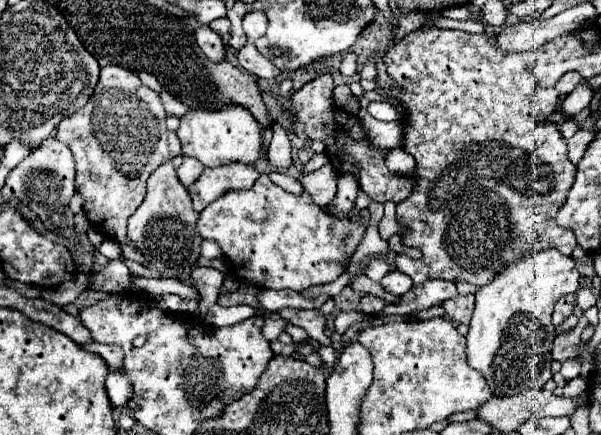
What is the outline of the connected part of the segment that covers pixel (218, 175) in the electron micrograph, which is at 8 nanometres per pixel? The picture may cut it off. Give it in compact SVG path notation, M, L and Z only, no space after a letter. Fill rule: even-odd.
M235 161L233 165L221 165L217 169L205 169L203 175L189 187L193 209L203 211L211 201L227 191L253 187L259 175L261 173L255 169L255 165L241 165L241 161Z

